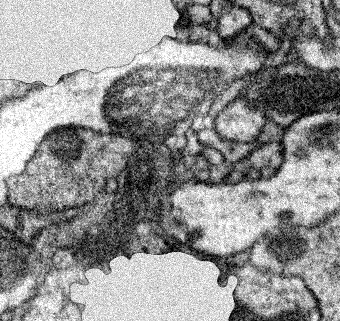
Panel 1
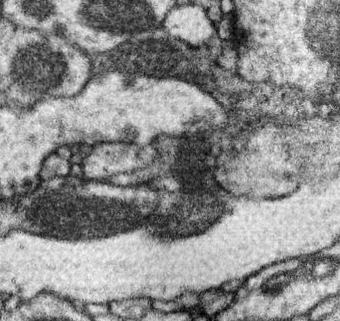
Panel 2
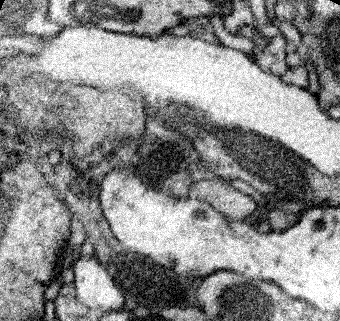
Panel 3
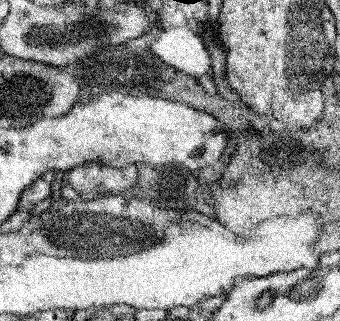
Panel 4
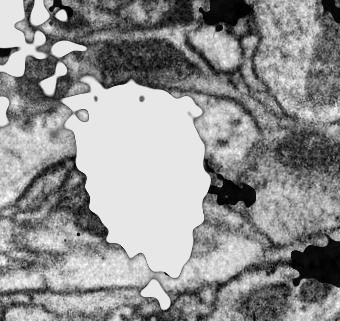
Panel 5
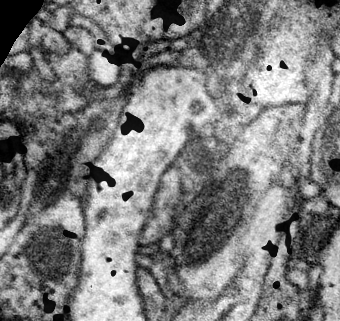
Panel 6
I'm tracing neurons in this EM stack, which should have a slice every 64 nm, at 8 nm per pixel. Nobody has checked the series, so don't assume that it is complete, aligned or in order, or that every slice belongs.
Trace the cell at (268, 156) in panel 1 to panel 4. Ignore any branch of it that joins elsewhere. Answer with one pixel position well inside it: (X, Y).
(40, 190)

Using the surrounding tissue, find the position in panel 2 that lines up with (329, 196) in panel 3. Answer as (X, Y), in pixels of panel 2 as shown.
(14, 212)

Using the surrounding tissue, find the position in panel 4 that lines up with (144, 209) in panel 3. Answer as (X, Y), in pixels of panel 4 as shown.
(167, 140)

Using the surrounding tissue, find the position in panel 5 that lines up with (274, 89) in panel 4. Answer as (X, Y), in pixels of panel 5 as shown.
(300, 86)

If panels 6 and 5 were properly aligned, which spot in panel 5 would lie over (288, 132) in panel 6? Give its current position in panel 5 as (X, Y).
(244, 250)

